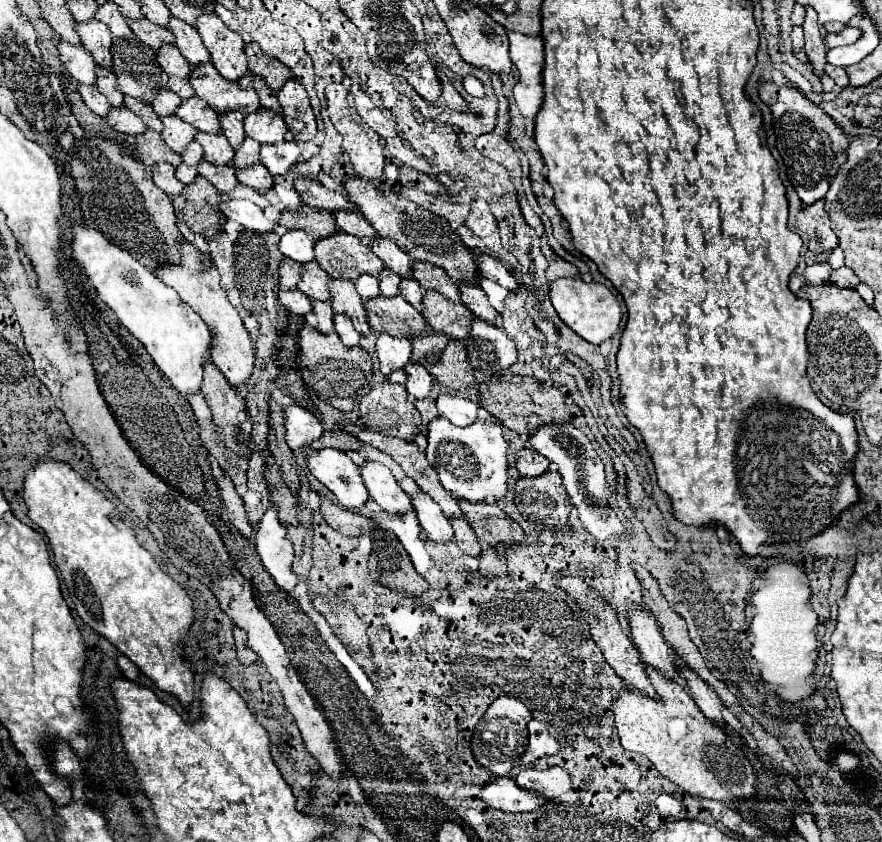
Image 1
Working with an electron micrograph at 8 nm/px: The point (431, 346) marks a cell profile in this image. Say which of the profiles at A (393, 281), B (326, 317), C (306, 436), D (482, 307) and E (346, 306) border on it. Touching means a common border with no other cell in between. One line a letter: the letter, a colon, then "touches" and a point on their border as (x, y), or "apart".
A: apart
B: apart
C: apart
D: apart
E: apart

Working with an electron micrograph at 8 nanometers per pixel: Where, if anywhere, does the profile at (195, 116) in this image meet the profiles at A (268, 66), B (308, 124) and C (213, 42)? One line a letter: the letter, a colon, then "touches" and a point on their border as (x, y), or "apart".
A: apart
B: apart
C: apart

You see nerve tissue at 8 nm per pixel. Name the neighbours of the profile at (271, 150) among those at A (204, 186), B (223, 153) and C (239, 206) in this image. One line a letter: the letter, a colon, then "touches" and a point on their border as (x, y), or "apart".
A: apart
B: apart
C: apart

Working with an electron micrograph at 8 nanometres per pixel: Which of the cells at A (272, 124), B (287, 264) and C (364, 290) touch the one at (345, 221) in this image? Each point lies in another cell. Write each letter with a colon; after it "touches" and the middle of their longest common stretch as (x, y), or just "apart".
A: apart
B: apart
C: apart

